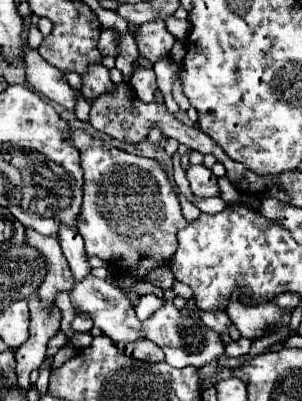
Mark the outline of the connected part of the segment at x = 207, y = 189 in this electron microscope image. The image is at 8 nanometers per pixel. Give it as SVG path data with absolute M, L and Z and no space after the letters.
M195 165L187 169L187 179L191 183L191 191L199 197L213 197L219 195L217 177L205 165Z

